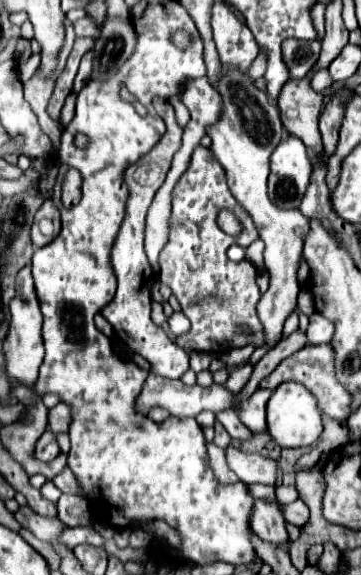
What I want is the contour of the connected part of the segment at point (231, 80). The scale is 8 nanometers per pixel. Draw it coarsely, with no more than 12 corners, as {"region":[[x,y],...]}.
{"region":[[223,69],[207,127],[233,197],[265,243],[271,287],[257,313],[267,345],[297,307],[309,219],[267,199],[283,139],[277,107]]}

